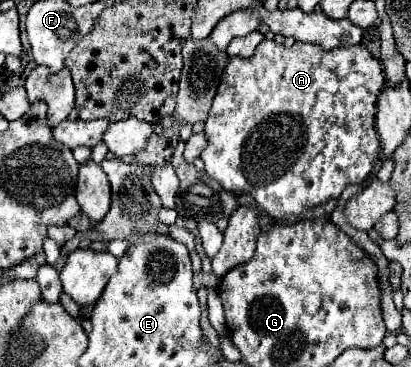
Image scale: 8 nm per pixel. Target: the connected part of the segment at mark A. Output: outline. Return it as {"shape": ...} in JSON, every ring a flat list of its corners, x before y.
{"shape":[[262,40,254,54,250,58,230,58,222,82,218,86,210,116,204,126,204,134,208,138,208,146,200,154,206,166,206,174,220,182,220,186,232,194,248,194,252,196,258,206,272,216,274,220,284,220,288,216,298,216,308,208,316,208,332,198,338,198,346,184,362,184,364,178,370,174,374,160,380,154,380,138,376,132,376,96,380,96,380,90,384,90,384,70,378,60,370,56,370,52,364,46,348,46,348,48,334,48,334,50,322,50,314,44,302,44,294,42,294,46,286,48,282,44,276,44,274,40]]}

